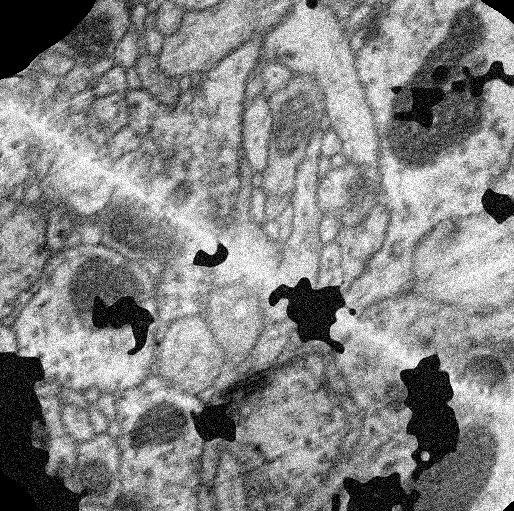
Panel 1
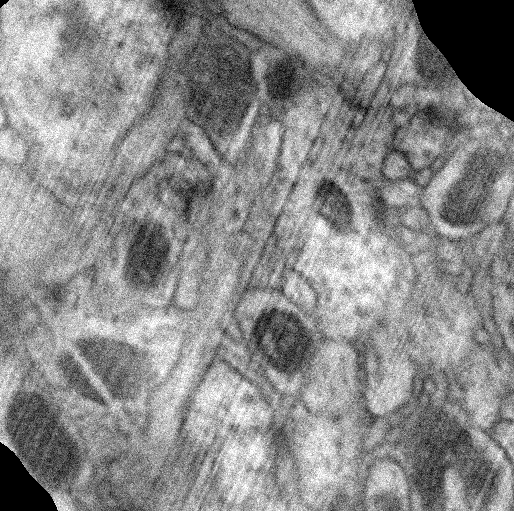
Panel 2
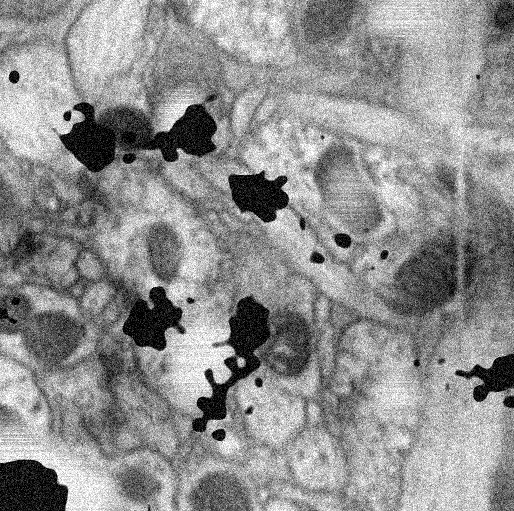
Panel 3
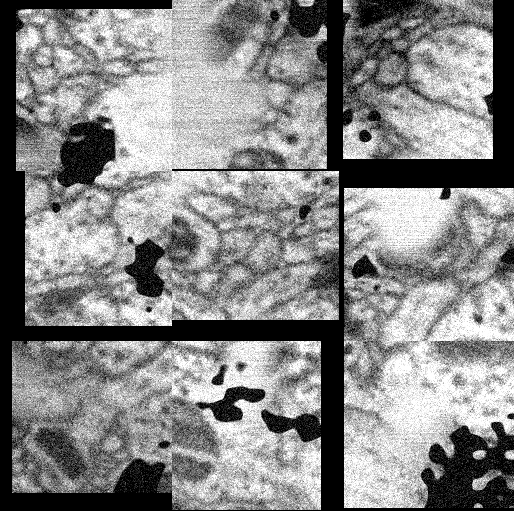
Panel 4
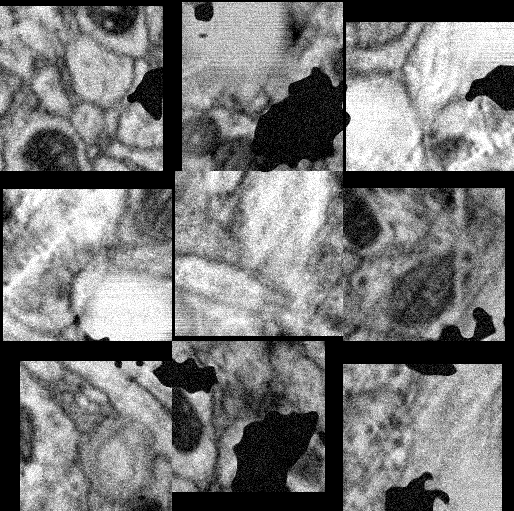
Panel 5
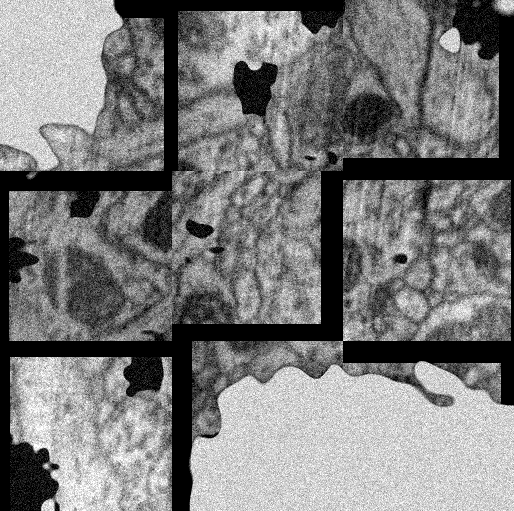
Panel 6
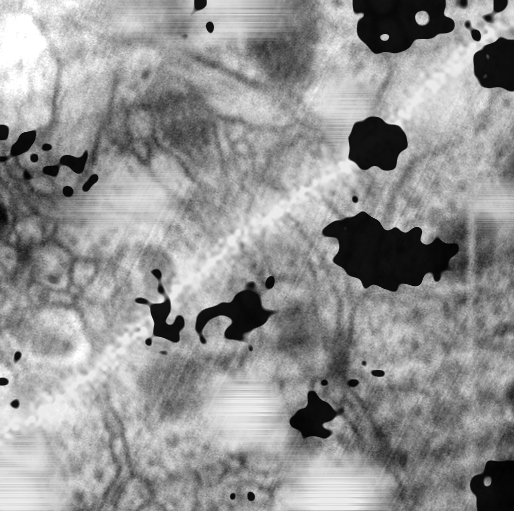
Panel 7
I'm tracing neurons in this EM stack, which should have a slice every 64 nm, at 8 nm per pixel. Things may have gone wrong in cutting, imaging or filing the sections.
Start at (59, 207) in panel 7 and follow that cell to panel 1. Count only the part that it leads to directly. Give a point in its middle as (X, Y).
(166, 91)

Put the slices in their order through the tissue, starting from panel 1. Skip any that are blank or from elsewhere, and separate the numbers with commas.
1, 7, 4, 2, 6, 3, 5

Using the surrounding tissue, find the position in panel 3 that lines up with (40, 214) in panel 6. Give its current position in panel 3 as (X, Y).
(482, 193)

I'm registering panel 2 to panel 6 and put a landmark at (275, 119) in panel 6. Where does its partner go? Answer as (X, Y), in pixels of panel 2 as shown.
(181, 128)

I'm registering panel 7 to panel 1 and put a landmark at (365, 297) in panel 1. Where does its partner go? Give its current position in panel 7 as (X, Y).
(385, 196)

